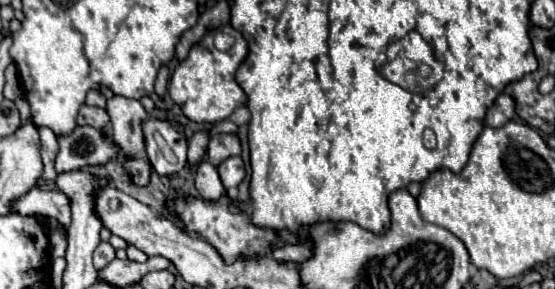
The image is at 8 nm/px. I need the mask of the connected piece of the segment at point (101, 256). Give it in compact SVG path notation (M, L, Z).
M101 241L99 247L93 251L93 263L95 263L95 269L103 269L107 267L111 261L115 259L115 249L111 247L109 241Z

